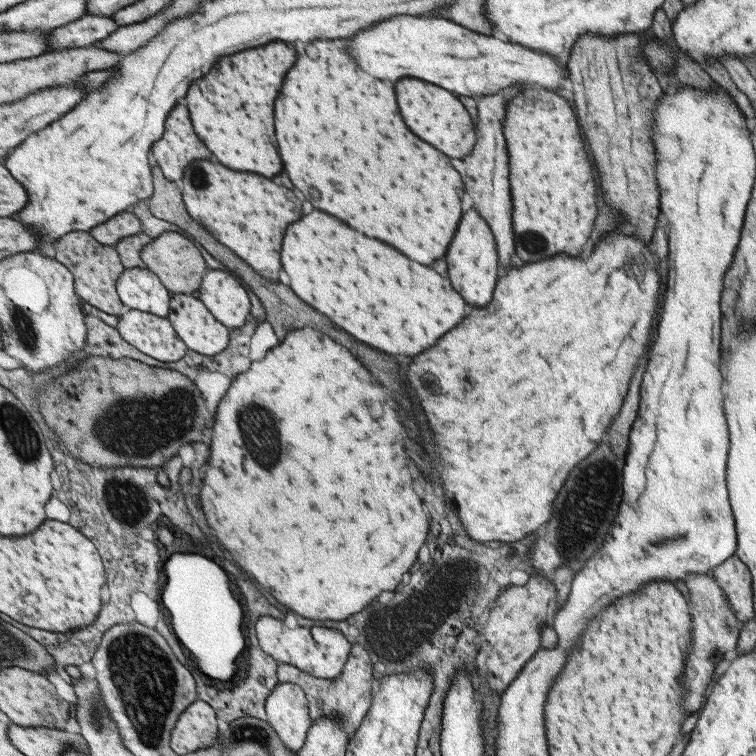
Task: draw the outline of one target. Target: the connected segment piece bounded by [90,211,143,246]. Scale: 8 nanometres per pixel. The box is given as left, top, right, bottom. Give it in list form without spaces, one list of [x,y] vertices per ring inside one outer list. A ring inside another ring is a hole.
[[[126,211],[90,231],[101,244],[109,246],[116,246],[125,237],[135,236],[141,232],[143,232],[142,220],[134,212]]]

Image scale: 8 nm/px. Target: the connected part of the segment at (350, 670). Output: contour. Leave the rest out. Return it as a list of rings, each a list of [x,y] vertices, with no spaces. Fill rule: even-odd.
[[[353,644],[344,671],[335,678],[320,679],[286,663],[278,663],[275,674],[279,683],[300,685],[300,689],[305,693],[308,702],[308,713],[312,722],[321,716],[330,717],[333,715],[334,719],[339,719],[347,732],[352,734],[356,731],[359,723],[363,722],[364,716],[372,706],[372,689],[375,675],[372,672],[371,655],[358,644]]]

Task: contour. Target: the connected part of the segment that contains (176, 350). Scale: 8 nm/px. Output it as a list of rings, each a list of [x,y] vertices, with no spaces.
[[[128,308],[119,316],[117,328],[125,340],[155,360],[175,362],[188,352],[187,345],[166,318]]]

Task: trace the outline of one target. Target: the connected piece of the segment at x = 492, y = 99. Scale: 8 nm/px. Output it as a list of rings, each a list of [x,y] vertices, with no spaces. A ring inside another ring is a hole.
[[[512,84],[507,88],[502,88],[495,94],[479,96],[475,99],[477,109],[477,140],[469,156],[463,158],[465,174],[475,180],[467,180],[465,176],[465,190],[469,192],[473,200],[473,208],[477,214],[485,220],[493,235],[497,256],[500,265],[509,268],[509,256],[513,254],[513,233],[511,226],[511,200],[509,200],[509,184],[507,184],[507,150],[504,133],[503,120],[506,102],[513,98],[517,92],[521,91],[521,84]]]

